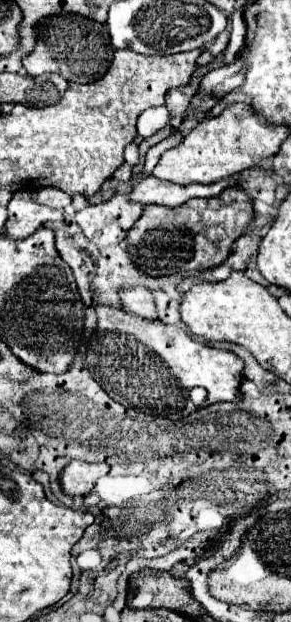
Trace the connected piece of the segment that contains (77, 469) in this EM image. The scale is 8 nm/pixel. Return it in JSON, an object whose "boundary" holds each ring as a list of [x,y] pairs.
{"boundary":[[[71,460],[61,472],[61,488],[67,496],[85,496],[91,492],[97,478],[109,472],[107,464],[89,464],[83,460]]]}

